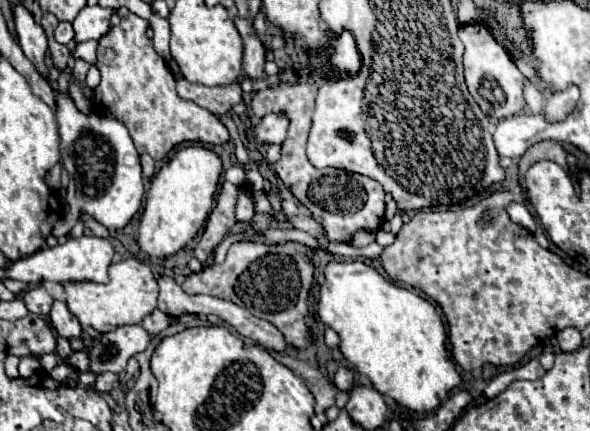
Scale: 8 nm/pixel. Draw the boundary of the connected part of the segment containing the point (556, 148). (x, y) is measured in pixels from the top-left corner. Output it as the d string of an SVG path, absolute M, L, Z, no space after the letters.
M539 141L537 145L531 145L525 155L519 161L519 177L523 177L527 173L527 169L537 163L537 161L555 161L557 165L561 165L563 169L567 169L567 161L565 161L565 149L561 147L561 143L557 141Z

